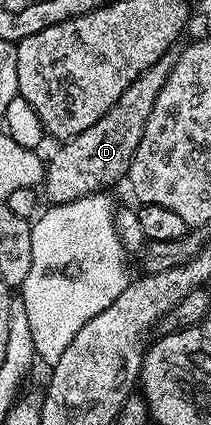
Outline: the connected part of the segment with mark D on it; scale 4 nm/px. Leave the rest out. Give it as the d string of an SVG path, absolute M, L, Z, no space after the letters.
M169 54L159 58L159 62L152 64L142 76L135 78L135 82L131 82L131 86L127 86L127 90L123 90L119 102L115 102L115 106L111 106L111 110L107 110L107 114L103 114L103 118L99 118L95 126L87 126L83 134L75 134L71 139L64 141L58 147L61 149L53 157L48 157L43 181L43 196L50 205L66 204L84 196L94 196L96 192L105 192L112 184L117 184L120 180L122 183L128 177L129 167L135 158L135 150L139 146L139 138L143 138L147 118L151 118L151 106L155 106L155 98L159 98L159 90L163 90L163 82L167 82L173 69L173 62L174 57Z

